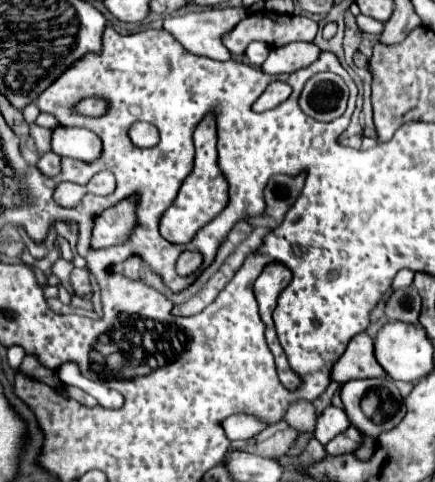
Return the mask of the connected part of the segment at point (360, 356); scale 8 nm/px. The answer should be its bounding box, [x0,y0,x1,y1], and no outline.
[331,331,385,383]

